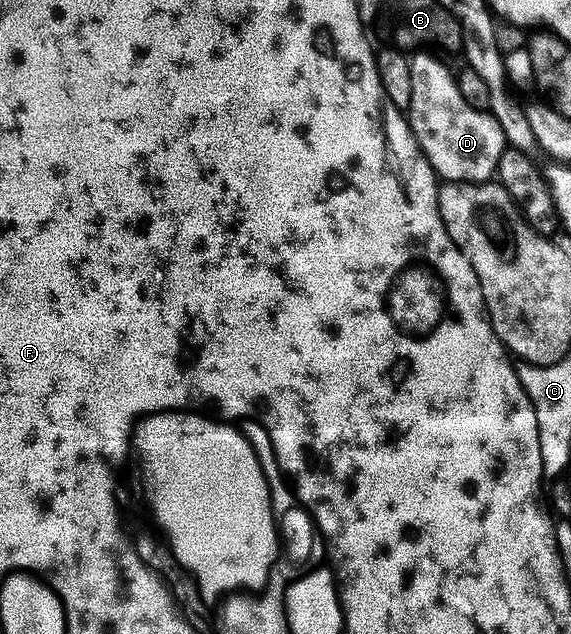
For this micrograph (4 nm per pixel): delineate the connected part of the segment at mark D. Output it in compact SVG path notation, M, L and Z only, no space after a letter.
M422 50L410 56L412 102L408 109L410 129L435 173L447 180L489 180L497 173L498 160L508 145L504 130L489 111L468 106L460 95L455 73L449 72L437 55Z

